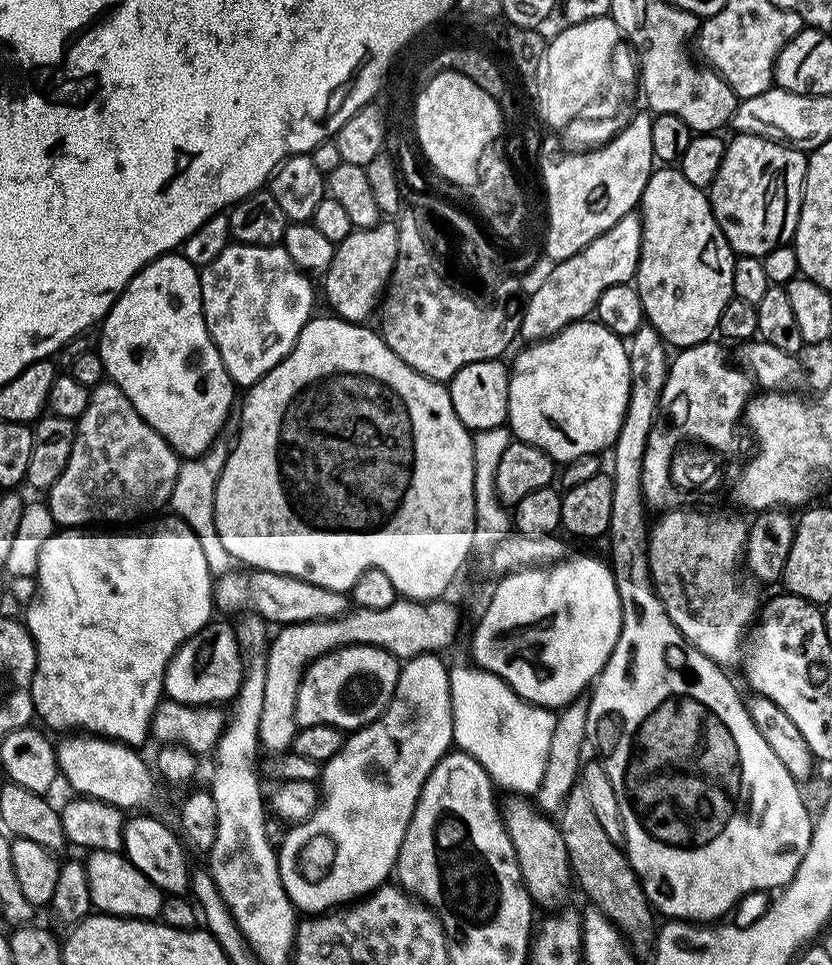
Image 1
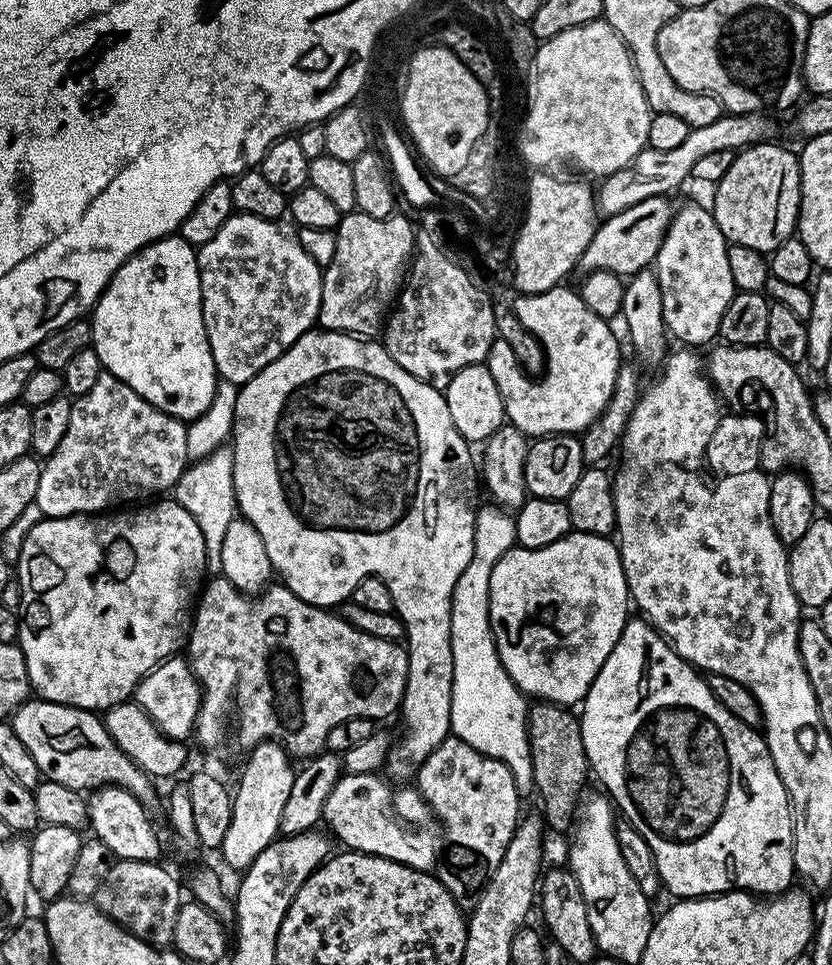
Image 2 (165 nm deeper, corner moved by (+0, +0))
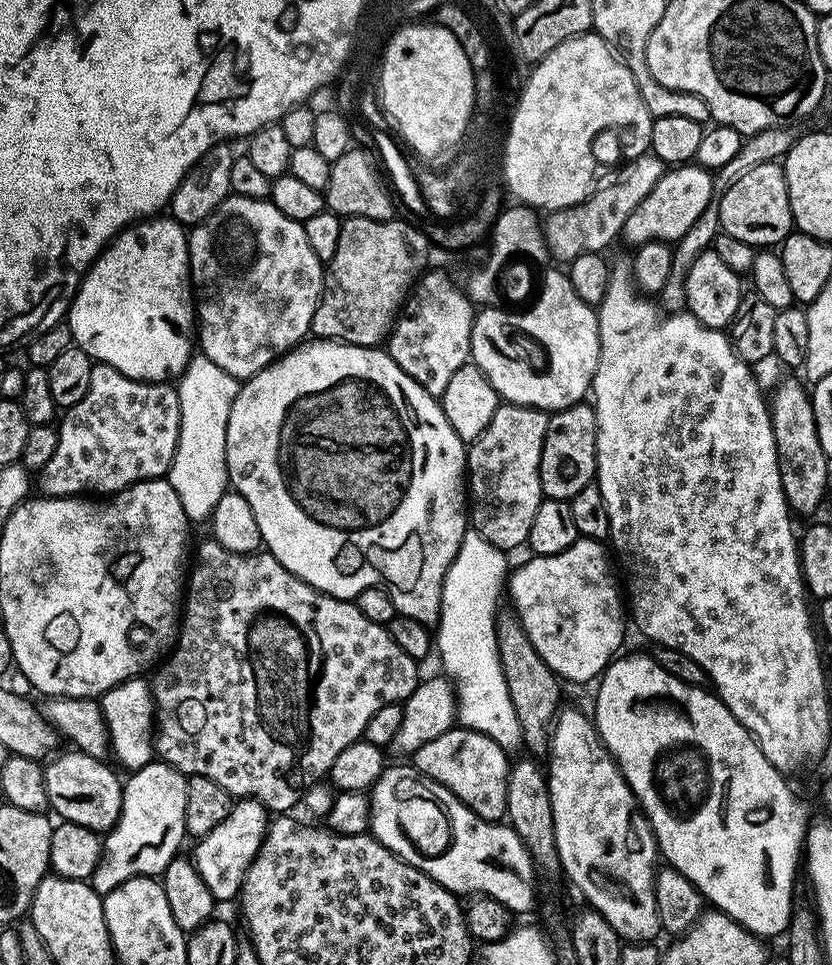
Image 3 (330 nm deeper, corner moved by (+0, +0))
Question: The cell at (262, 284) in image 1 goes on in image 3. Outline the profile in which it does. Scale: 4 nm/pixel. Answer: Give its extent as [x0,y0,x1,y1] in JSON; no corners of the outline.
[188,194,326,382]

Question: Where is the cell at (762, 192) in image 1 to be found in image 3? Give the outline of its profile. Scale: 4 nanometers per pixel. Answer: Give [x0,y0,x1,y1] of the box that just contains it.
[718,163,793,250]

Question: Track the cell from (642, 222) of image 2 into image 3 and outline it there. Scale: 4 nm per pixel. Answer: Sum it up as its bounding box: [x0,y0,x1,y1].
[622,162,713,246]

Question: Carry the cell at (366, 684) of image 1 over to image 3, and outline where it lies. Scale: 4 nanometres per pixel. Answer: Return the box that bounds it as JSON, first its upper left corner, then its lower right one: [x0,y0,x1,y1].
[150,540,418,814]

